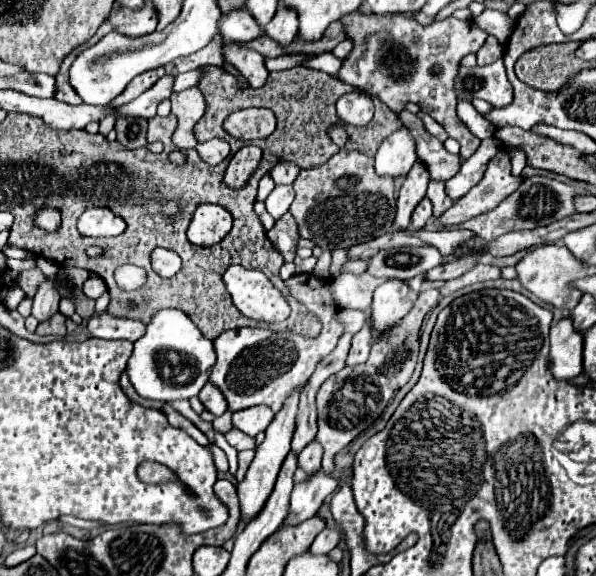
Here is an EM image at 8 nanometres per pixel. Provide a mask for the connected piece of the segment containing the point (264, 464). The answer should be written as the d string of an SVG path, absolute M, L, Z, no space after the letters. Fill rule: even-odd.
M302 383L298 389L294 389L290 393L290 397L286 399L286 403L282 405L282 409L274 415L272 423L268 425L266 429L266 439L264 443L260 443L256 447L256 455L254 455L254 461L252 465L248 467L248 473L244 477L242 483L238 483L238 497L240 497L240 507L242 507L242 515L250 521L256 511L262 509L262 503L266 503L266 499L270 497L270 491L274 489L274 483L276 483L276 477L278 477L278 471L286 459L286 455L290 453L290 441L292 441L292 435L294 435L294 429L296 429L296 415L298 415L298 399L300 399L300 391L304 389L306 383Z

